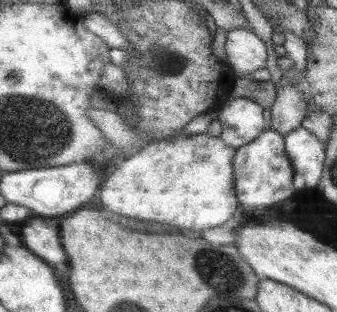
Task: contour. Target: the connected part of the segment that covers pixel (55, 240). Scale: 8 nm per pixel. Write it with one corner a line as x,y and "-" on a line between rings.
34,219
30,225
22,227
22,239
26,247
31,248
40,259
45,259
52,265
66,263
66,251
62,251
63,244
60,227
52,219

